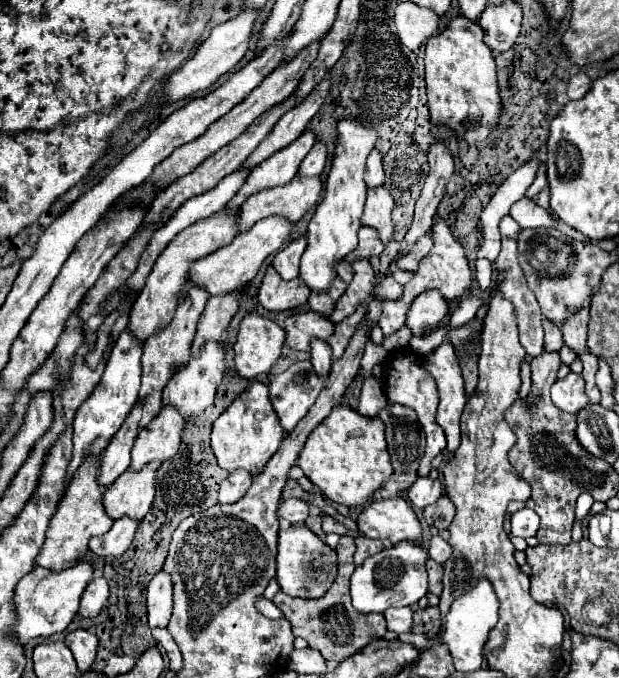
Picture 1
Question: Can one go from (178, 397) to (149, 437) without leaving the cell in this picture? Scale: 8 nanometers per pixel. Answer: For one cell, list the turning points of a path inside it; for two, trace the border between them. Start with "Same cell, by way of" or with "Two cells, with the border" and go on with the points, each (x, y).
Two cells, with the border (163, 407), (174, 407), (185, 418), (186, 422)

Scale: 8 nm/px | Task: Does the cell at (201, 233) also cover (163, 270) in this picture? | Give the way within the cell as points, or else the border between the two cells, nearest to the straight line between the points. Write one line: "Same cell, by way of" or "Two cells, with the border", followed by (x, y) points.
Same cell, by way of (188, 250)

